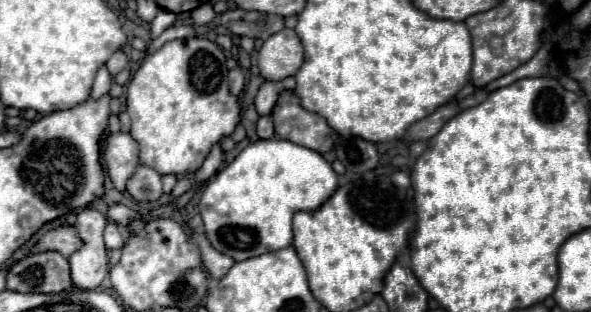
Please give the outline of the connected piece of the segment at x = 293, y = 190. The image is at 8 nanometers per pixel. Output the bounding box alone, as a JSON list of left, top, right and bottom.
[200,140,338,262]

